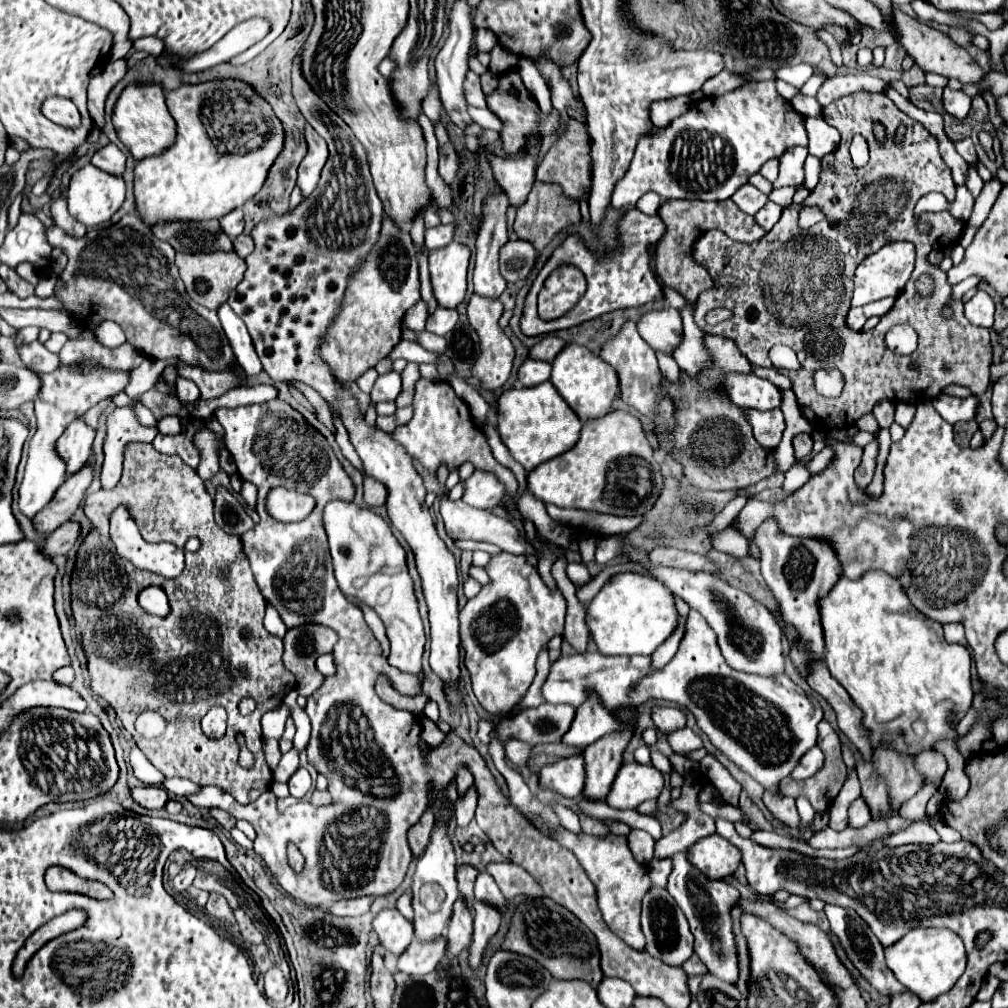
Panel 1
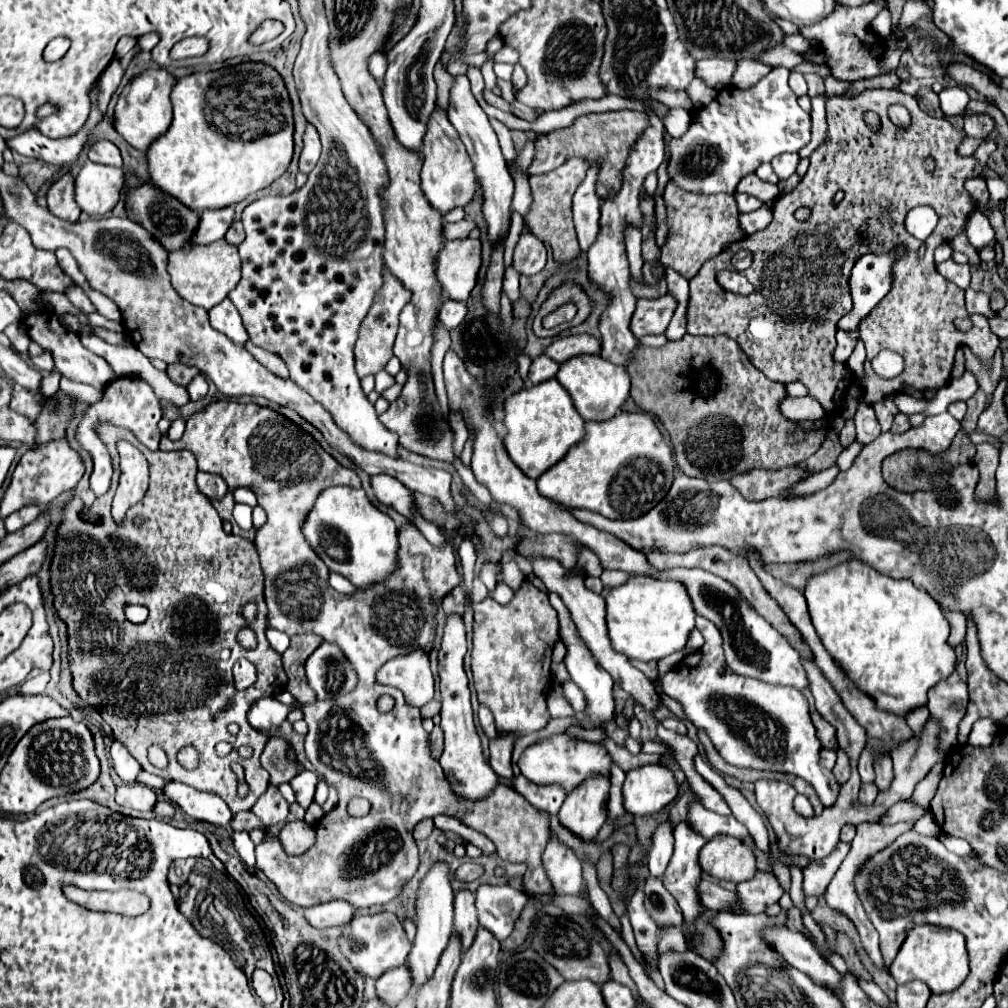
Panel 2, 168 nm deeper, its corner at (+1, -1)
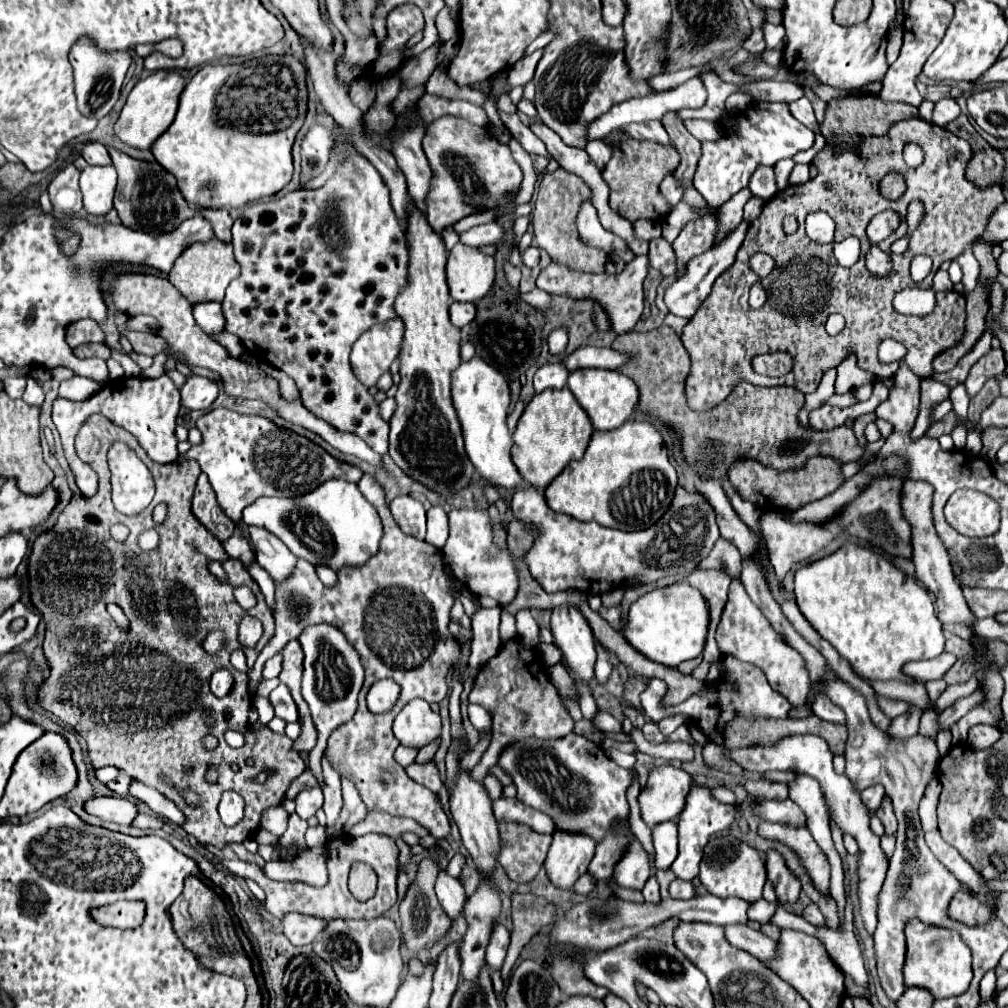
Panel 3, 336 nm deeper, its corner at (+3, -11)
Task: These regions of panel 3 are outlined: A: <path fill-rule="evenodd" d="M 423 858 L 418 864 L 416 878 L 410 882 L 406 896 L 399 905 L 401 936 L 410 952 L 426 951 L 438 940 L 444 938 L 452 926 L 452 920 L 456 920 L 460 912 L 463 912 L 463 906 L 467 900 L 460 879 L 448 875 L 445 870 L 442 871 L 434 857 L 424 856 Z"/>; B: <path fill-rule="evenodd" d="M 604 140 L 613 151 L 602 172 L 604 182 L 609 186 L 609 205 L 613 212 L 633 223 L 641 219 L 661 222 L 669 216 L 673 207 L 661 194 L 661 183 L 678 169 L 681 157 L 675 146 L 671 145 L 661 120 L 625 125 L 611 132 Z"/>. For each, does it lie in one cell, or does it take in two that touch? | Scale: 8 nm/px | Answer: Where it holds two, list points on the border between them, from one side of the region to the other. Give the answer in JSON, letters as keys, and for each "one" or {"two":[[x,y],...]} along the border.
{"A":{"two":[[441,871],[434,880],[434,890],[438,902],[451,920]]},"B":{"two":[[621,129],[625,135],[633,139],[647,139],[670,145]]}}

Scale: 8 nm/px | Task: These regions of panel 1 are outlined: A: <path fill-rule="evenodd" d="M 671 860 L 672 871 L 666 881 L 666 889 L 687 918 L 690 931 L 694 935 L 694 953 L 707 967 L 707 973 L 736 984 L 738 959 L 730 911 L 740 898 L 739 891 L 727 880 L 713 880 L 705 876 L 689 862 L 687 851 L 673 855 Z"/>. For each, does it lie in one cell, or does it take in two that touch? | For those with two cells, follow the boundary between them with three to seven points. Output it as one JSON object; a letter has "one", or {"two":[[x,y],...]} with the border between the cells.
{"A":"one"}

